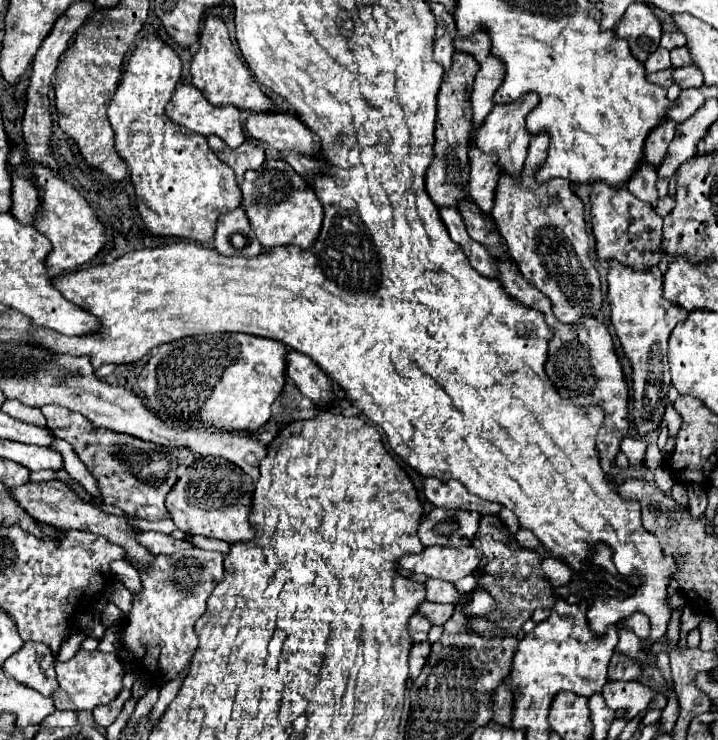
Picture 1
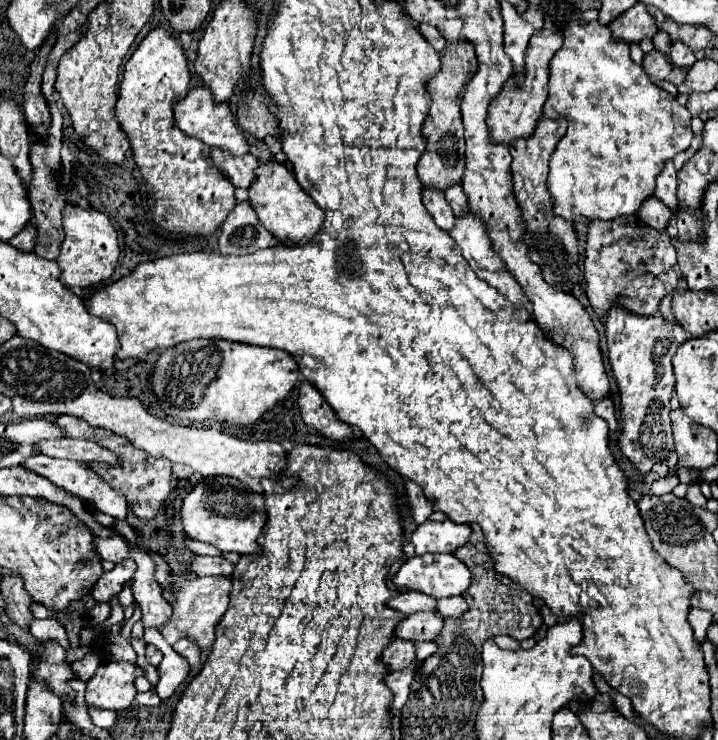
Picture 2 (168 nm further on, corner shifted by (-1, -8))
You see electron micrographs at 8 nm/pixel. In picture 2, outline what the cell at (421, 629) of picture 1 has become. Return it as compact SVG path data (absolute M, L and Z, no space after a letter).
M392 640L382 652L382 664L390 672L404 670L414 662L414 644L408 640Z

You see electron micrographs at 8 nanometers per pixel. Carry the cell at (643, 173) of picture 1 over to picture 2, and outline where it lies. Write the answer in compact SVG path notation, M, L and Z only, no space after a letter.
M654 198L654 200L648 200L646 204L642 204L642 212L638 212L638 218L644 224L648 224L650 228L664 232L672 218L672 212L670 212L670 208L666 208L666 204L662 204L658 198Z

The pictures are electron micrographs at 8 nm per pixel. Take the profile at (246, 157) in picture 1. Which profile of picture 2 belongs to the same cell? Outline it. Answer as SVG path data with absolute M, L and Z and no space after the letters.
M212 148L210 158L212 158L214 166L216 166L222 174L226 174L236 188L248 190L248 188L252 186L252 182L256 180L256 168L260 166L260 162L258 162L252 154L234 156L234 154L230 154L228 150Z

